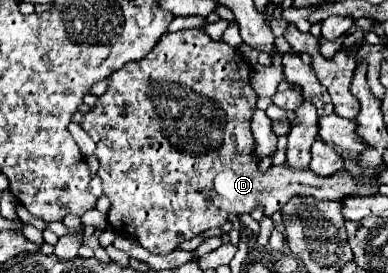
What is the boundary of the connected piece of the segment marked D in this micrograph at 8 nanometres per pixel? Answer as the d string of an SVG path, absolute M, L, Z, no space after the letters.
M201 29L165 33L147 57L127 63L109 79L111 83L105 95L83 115L81 127L97 145L97 175L103 181L103 195L111 201L107 219L113 231L135 239L151 253L167 255L177 249L181 241L223 225L229 213L249 213L257 203L263 205L265 215L273 215L295 195L341 201L361 187L361 179L345 169L329 177L315 175L309 169L293 171L285 165L259 171L259 159L251 155L253 135L249 129L251 115L257 107L257 93L251 85L251 65L243 61L237 49L223 39L213 41Z

